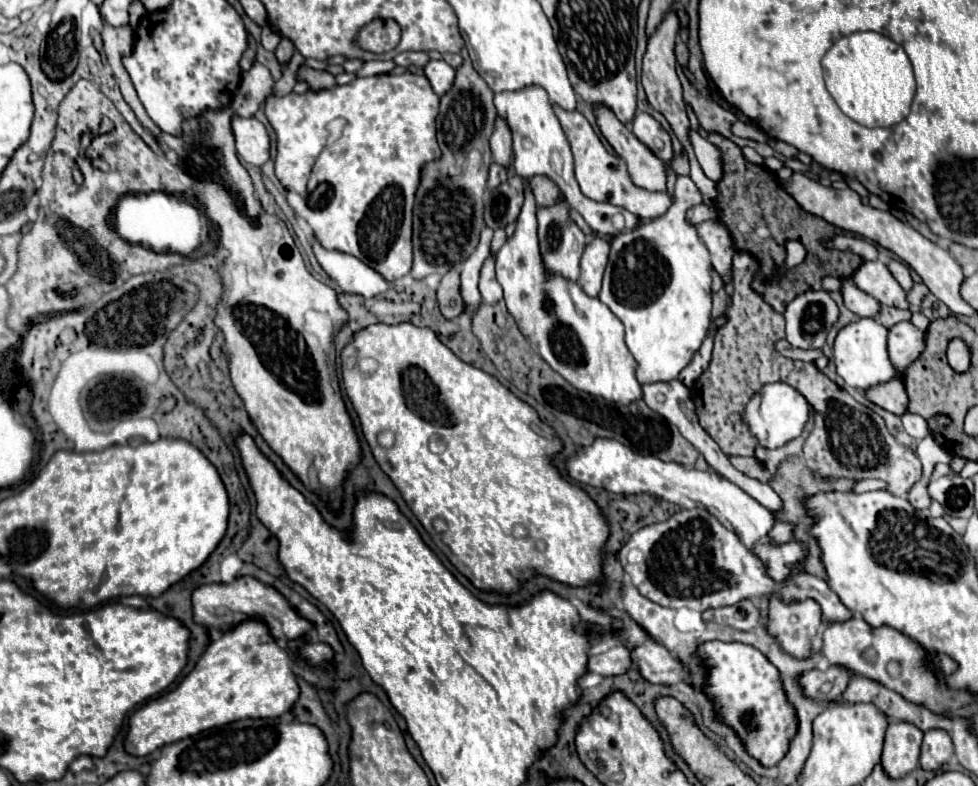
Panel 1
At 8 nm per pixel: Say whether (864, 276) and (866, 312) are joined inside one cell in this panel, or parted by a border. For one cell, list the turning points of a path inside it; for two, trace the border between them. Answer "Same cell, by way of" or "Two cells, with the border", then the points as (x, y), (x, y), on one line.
Two cells, with the border (852, 277), (853, 282), (863, 292), (867, 292), (875, 300), (878, 300), (880, 305)

